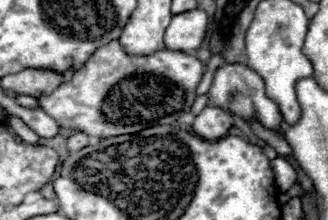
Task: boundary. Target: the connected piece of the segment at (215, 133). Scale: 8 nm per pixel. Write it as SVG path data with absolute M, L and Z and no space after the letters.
M206 106L194 120L192 124L192 130L206 138L206 140L218 140L222 136L228 134L230 126L232 126L232 116L230 112L224 112L222 108L216 108L216 106Z

